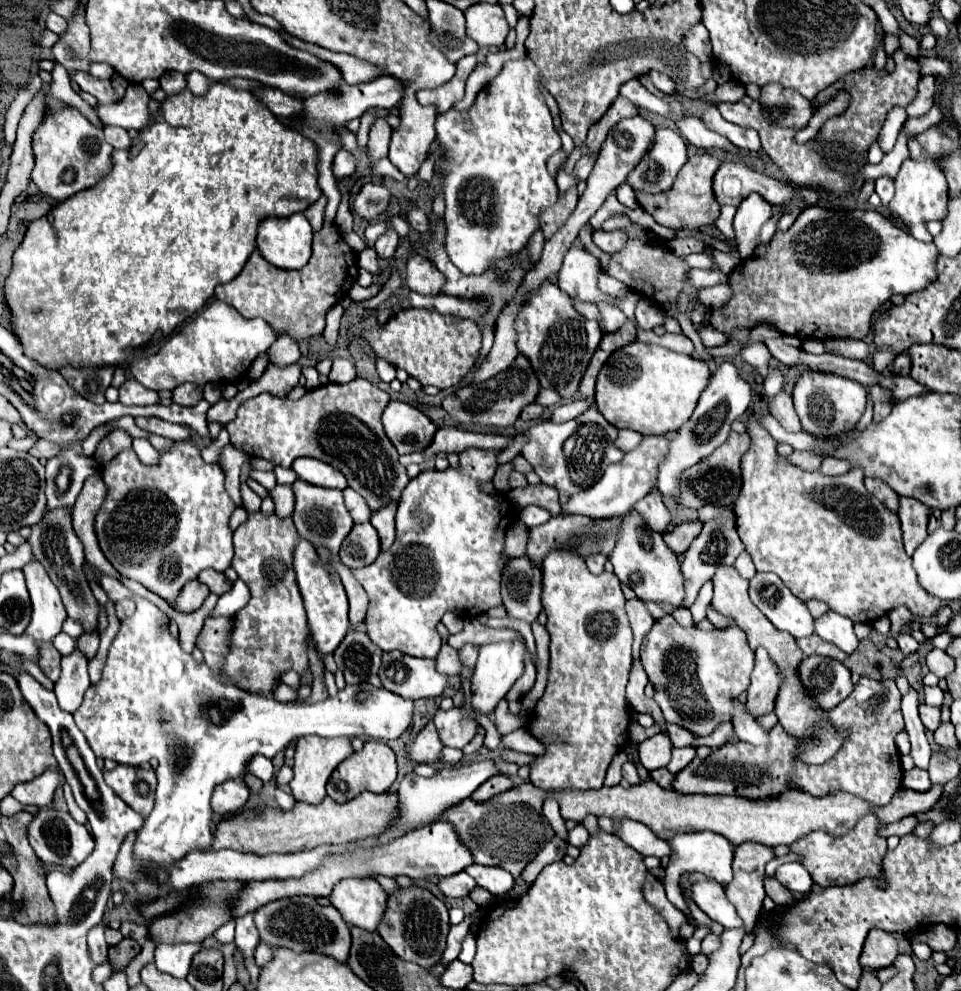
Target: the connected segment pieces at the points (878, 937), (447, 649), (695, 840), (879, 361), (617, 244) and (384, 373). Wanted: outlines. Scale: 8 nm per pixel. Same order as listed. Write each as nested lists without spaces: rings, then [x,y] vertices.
[[[870,930],[864,942],[864,950],[860,954],[862,968],[886,968],[898,956],[896,938],[884,930]]]
[[[442,644],[440,654],[436,654],[436,670],[440,670],[440,674],[448,674],[448,676],[456,676],[462,672],[462,664],[452,646]]]
[[[690,832],[690,834],[678,834],[676,838],[670,840],[670,846],[674,850],[674,854],[670,856],[670,864],[666,868],[666,878],[664,878],[664,888],[666,888],[666,896],[668,900],[686,914],[690,926],[696,930],[698,924],[694,924],[694,918],[690,914],[690,908],[686,906],[686,900],[682,896],[682,890],[679,888],[679,879],[684,872],[702,872],[706,874],[708,878],[714,878],[716,882],[720,884],[728,884],[732,880],[732,852],[734,852],[734,846],[720,834],[716,832]]]
[[[878,350],[876,354],[874,354],[874,370],[876,372],[882,372],[882,370],[886,370],[892,362],[894,362],[894,354],[890,352],[890,350]]]
[[[598,230],[594,234],[594,244],[598,248],[602,248],[604,252],[610,252],[610,254],[614,254],[616,250],[620,250],[626,242],[628,242],[628,234],[622,232],[622,230],[612,230],[612,232]]]
[[[382,358],[376,360],[376,370],[378,370],[380,380],[384,380],[384,382],[392,382],[396,378],[396,368],[390,362],[382,360]]]

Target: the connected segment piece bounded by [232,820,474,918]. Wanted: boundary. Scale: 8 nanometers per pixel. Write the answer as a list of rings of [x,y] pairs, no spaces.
[[[434,822],[432,826],[424,826],[420,830],[412,830],[412,834],[404,834],[404,838],[394,838],[392,842],[388,842],[388,846],[376,846],[376,850],[350,850],[348,854],[332,854],[332,858],[324,858],[324,866],[320,866],[320,870],[312,872],[312,874],[304,874],[304,878],[288,878],[288,882],[244,882],[244,894],[240,894],[240,898],[236,898],[236,906],[232,906],[232,918],[244,916],[248,912],[258,910],[260,906],[272,902],[272,900],[280,900],[280,898],[292,898],[292,896],[330,896],[334,884],[338,880],[344,878],[374,878],[378,874],[382,876],[408,876],[408,878],[426,878],[430,874],[436,876],[450,876],[456,874],[460,870],[464,870],[466,866],[470,866],[474,862],[470,850],[460,842],[458,834],[454,832],[452,824],[448,822]]]

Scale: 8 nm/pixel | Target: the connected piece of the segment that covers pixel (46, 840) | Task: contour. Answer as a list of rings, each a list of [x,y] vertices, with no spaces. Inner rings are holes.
[[[40,808],[34,820],[28,824],[28,842],[36,850],[36,856],[46,864],[62,864],[62,866],[80,866],[90,852],[94,850],[94,838],[86,826],[78,824],[70,812],[56,808]]]

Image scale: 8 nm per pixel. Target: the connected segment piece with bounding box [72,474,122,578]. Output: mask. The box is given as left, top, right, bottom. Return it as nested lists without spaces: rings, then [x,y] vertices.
[[[94,474],[90,476],[86,482],[84,482],[84,488],[74,504],[74,510],[72,510],[72,524],[74,524],[74,532],[76,536],[80,538],[82,546],[84,546],[84,554],[86,554],[86,562],[90,566],[94,566],[96,570],[100,570],[102,574],[106,576],[112,576],[112,578],[122,578],[116,568],[104,558],[100,546],[98,546],[98,540],[96,540],[96,530],[94,530],[94,518],[96,518],[96,512],[100,510],[102,502],[106,498],[106,486],[104,486],[104,480],[100,478],[100,474]]]

